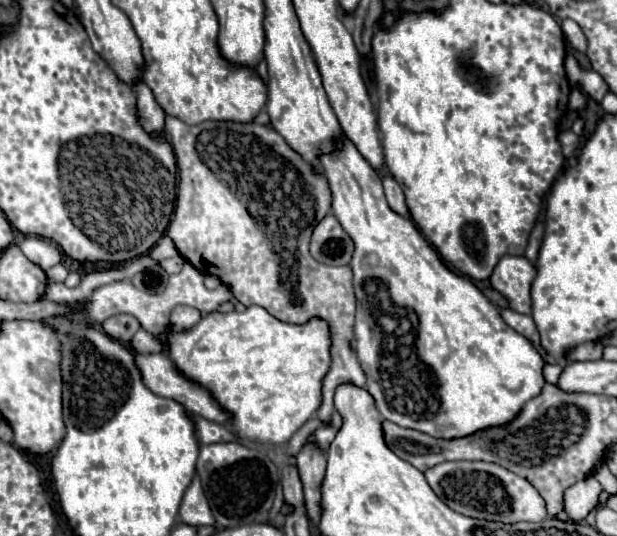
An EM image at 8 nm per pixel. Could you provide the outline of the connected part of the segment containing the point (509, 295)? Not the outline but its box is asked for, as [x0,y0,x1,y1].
[490,255,536,315]

